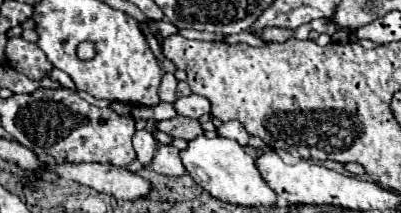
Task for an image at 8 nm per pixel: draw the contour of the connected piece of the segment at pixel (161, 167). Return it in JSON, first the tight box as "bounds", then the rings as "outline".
{"bounds":[151,145,185,177],"outline":[[[161,145],[161,147],[157,147],[155,157],[151,161],[151,169],[155,173],[173,175],[173,177],[185,173],[185,167],[183,167],[183,163],[179,159],[179,151],[173,145]]]}

